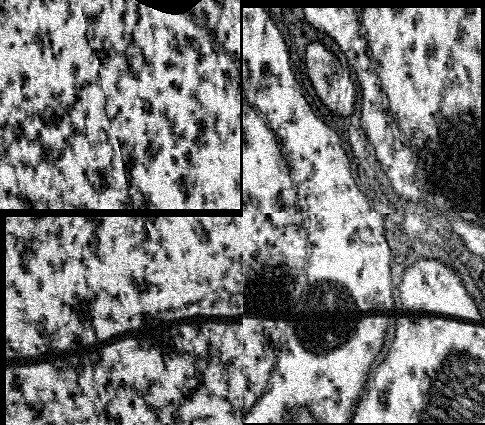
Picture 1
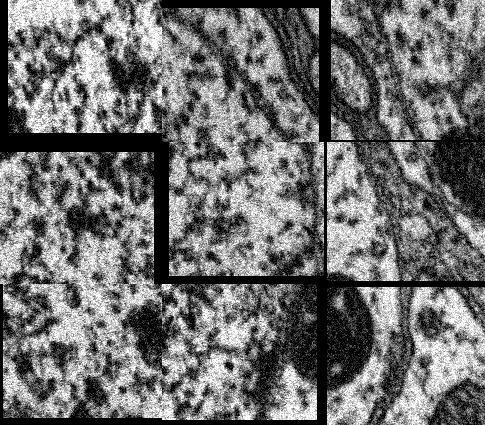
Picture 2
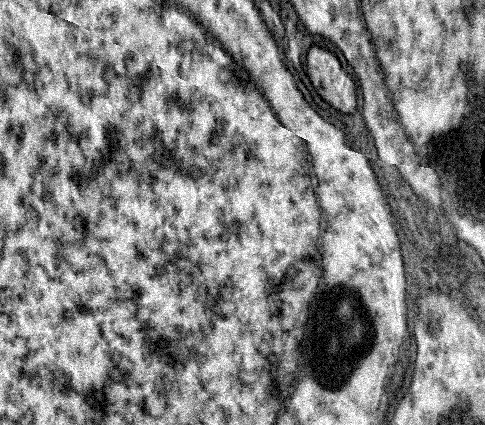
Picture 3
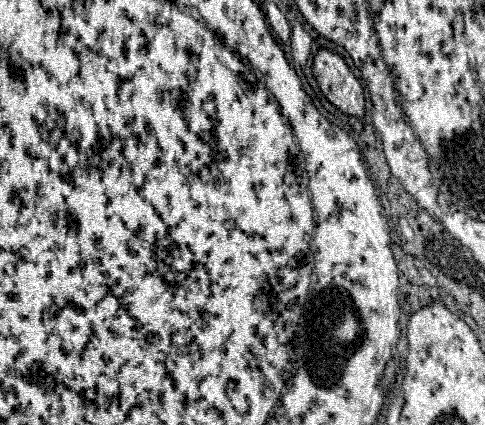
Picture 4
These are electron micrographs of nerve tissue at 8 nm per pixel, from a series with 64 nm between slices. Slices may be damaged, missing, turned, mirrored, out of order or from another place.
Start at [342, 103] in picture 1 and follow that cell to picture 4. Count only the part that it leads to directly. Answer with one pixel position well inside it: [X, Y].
[331, 72]

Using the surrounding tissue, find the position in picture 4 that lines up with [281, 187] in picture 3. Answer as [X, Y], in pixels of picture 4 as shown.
[273, 184]

